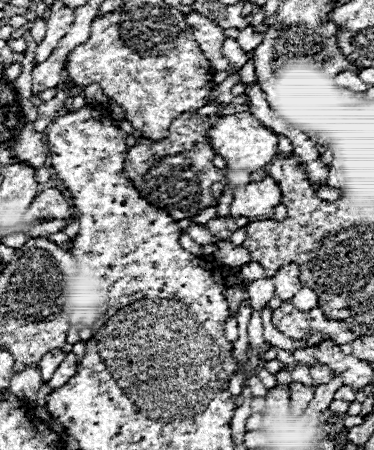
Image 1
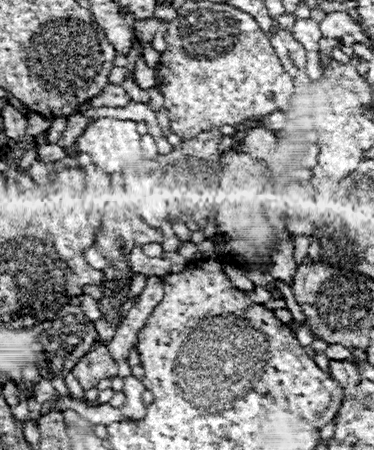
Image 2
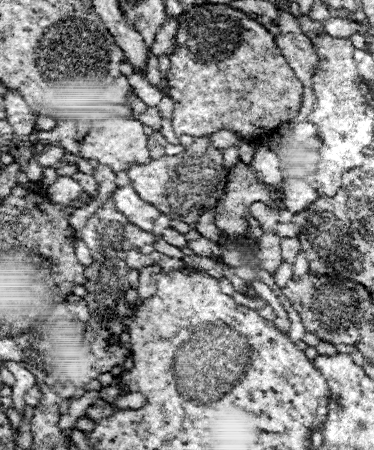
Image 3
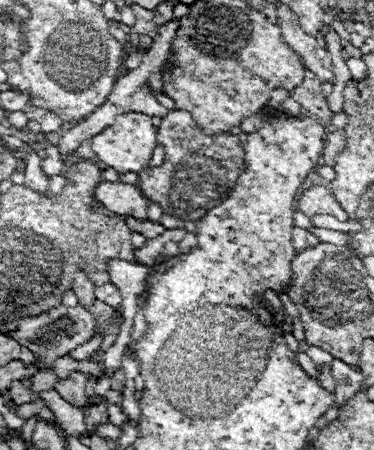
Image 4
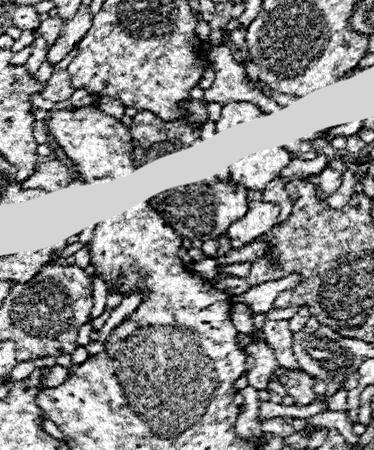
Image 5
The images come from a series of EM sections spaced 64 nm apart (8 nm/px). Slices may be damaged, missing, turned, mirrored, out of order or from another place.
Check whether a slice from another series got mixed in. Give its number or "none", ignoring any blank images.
none

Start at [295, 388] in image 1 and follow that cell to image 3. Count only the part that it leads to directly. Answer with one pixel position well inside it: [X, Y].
[109, 236]

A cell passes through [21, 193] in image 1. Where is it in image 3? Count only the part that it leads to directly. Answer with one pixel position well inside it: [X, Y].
[345, 117]

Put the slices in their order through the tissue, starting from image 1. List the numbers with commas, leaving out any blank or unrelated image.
1, 4, 5, 2, 3

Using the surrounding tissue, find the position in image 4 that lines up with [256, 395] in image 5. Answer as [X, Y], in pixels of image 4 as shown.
[119, 390]

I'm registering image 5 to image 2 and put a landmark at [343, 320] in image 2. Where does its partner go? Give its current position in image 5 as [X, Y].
[42, 329]

